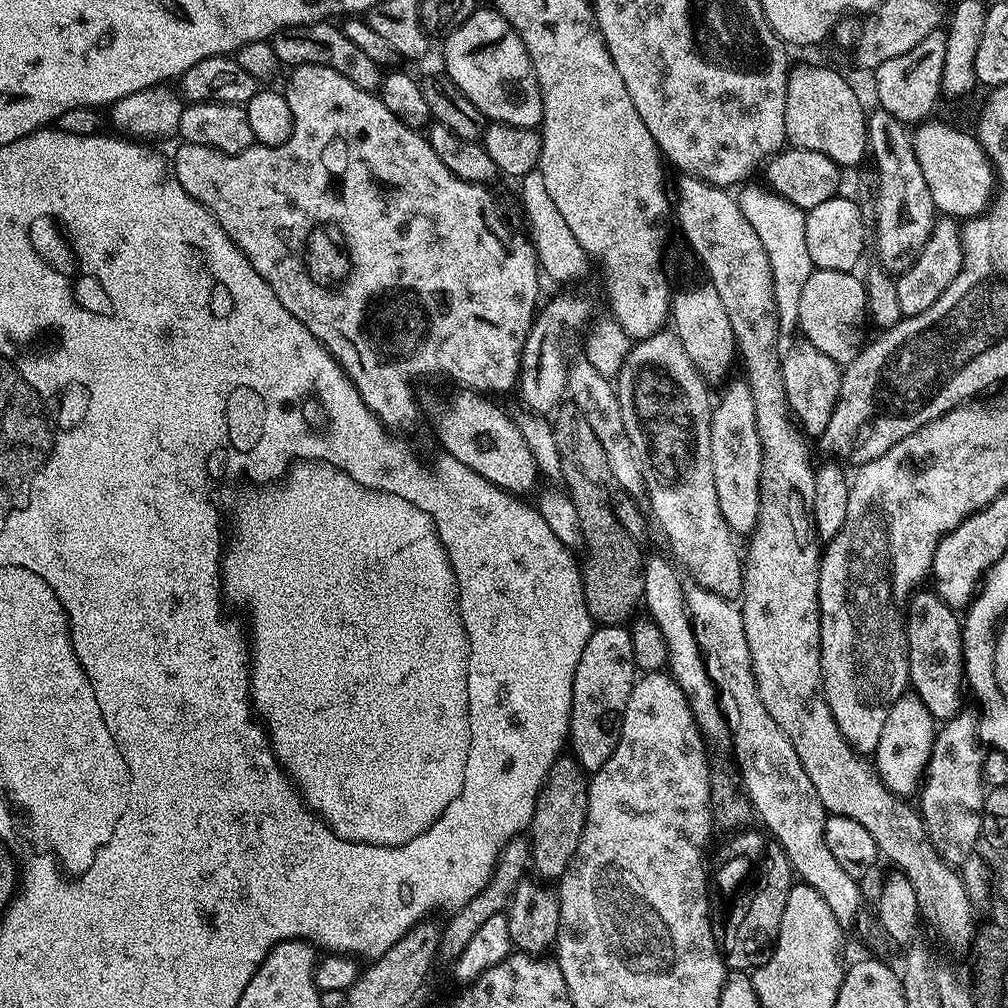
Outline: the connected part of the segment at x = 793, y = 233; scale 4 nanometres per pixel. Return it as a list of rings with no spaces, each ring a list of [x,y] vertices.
[[[743,188],[738,192],[740,209],[742,214],[746,214],[746,222],[754,226],[754,234],[762,238],[762,246],[766,246],[766,258],[770,258],[770,270],[774,278],[774,302],[780,315],[778,330],[781,337],[787,338],[792,331],[797,331],[802,288],[814,269],[810,250],[806,250],[806,212],[774,191],[762,192],[758,188]]]

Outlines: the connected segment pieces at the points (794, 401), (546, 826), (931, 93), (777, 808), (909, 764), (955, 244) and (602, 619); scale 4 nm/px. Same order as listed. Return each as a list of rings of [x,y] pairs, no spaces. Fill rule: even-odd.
[[[800,342],[794,345],[789,352],[783,353],[780,369],[782,370],[784,394],[788,399],[788,411],[794,417],[795,423],[805,433],[808,431],[816,438],[823,437],[840,393],[841,365],[828,358],[826,354],[818,350],[818,347],[807,342]]]
[[[568,754],[551,761],[544,788],[536,799],[536,809],[530,825],[531,863],[536,872],[552,882],[559,881],[576,857],[578,842],[588,813],[588,781],[580,764]]]
[[[937,30],[934,34],[922,38],[922,42],[914,46],[914,50],[906,50],[906,54],[898,54],[898,58],[890,58],[877,66],[874,76],[876,96],[880,99],[879,107],[894,114],[894,118],[904,121],[909,126],[927,121],[931,117],[928,115],[931,114],[936,99],[941,99],[942,96],[947,36],[947,31]]]
[[[691,578],[685,579],[682,585],[684,605],[688,608],[692,629],[696,640],[700,643],[700,653],[704,656],[708,677],[712,679],[712,684],[718,693],[723,723],[725,725],[728,723],[728,728],[732,731],[732,748],[736,751],[734,764],[738,769],[743,791],[751,801],[755,815],[757,817],[760,815],[761,822],[772,831],[771,839],[782,846],[786,858],[792,864],[793,873],[803,883],[818,890],[818,894],[822,894],[822,898],[826,898],[826,906],[830,906],[830,914],[834,914],[841,929],[848,930],[859,922],[860,915],[864,912],[864,896],[860,893],[862,884],[850,874],[846,874],[846,870],[842,870],[842,866],[838,866],[834,854],[830,854],[830,846],[826,846],[824,837],[826,813],[818,798],[818,790],[814,790],[814,782],[810,782],[806,770],[802,770],[802,762],[798,762],[798,754],[794,754],[794,746],[790,742],[790,738],[786,738],[786,734],[778,726],[778,722],[774,722],[774,718],[770,718],[766,706],[762,706],[762,698],[758,694],[756,685],[756,675],[752,669],[750,646],[746,642],[742,611],[737,605],[736,608],[732,605],[735,603],[729,597],[714,594]]]
[[[901,698],[892,705],[890,714],[886,718],[886,726],[882,726],[882,738],[878,738],[874,763],[876,773],[897,796],[908,798],[911,797],[911,792],[913,795],[917,791],[922,782],[924,769],[928,767],[937,731],[937,721],[932,719],[930,710],[926,710],[921,700]]]
[[[952,218],[937,219],[922,250],[917,252],[908,267],[895,277],[901,317],[922,314],[922,310],[930,310],[930,306],[938,302],[938,298],[950,286],[950,282],[954,282],[954,278],[960,272],[964,264],[966,240],[962,235],[962,228],[956,224],[959,223]]]
[[[564,402],[555,409],[554,417],[556,421],[552,424],[552,440],[556,443],[556,456],[558,467],[564,475],[563,485],[570,495],[574,506],[578,510],[578,522],[580,529],[584,532],[584,544],[586,549],[592,554],[588,565],[585,563],[582,568],[584,578],[584,597],[588,603],[588,612],[591,613],[593,621],[597,625],[606,624],[623,625],[624,619],[632,612],[635,604],[641,603],[644,595],[644,578],[642,569],[644,566],[645,553],[640,552],[636,545],[636,540],[620,525],[620,520],[616,517],[616,512],[612,509],[612,496],[608,493],[609,486],[613,483],[610,472],[610,465],[606,460],[606,453],[602,450],[602,445],[598,442],[597,435],[592,427],[586,422],[585,415],[578,406],[571,402]]]

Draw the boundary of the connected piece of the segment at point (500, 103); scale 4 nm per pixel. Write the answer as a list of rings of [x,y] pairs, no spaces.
[[[491,6],[477,7],[476,12],[462,26],[458,26],[447,33],[444,44],[444,68],[443,71],[482,110],[482,114],[489,121],[509,124],[510,126],[522,126],[523,128],[539,129],[544,118],[544,103],[540,93],[540,83],[536,77],[536,71],[532,65],[530,54],[522,42],[522,38],[510,26],[508,19]]]

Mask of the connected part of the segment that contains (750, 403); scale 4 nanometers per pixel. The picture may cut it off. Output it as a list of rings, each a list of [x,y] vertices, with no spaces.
[[[747,379],[736,380],[715,401],[710,422],[710,454],[714,466],[714,490],[718,494],[718,506],[722,510],[722,518],[726,518],[728,527],[733,533],[751,534],[756,531],[756,523],[760,514],[760,479],[762,478],[762,462],[764,450],[760,441],[758,426],[754,416],[754,394]]]

